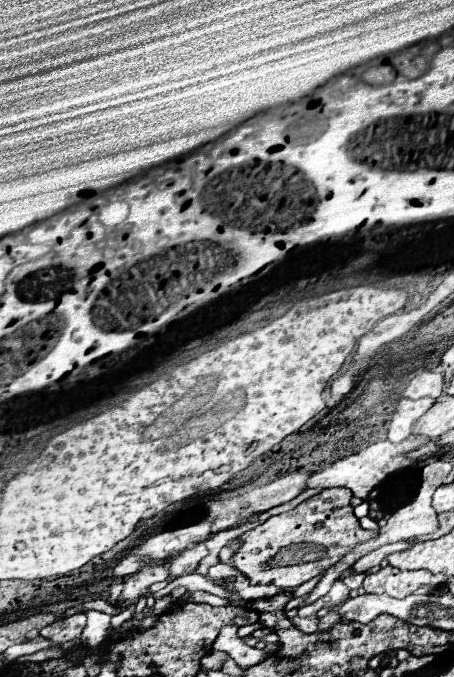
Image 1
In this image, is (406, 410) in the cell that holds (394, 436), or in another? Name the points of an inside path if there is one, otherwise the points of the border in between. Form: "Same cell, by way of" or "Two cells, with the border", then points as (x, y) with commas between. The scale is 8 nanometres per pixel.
Same cell, by way of (406, 426)

